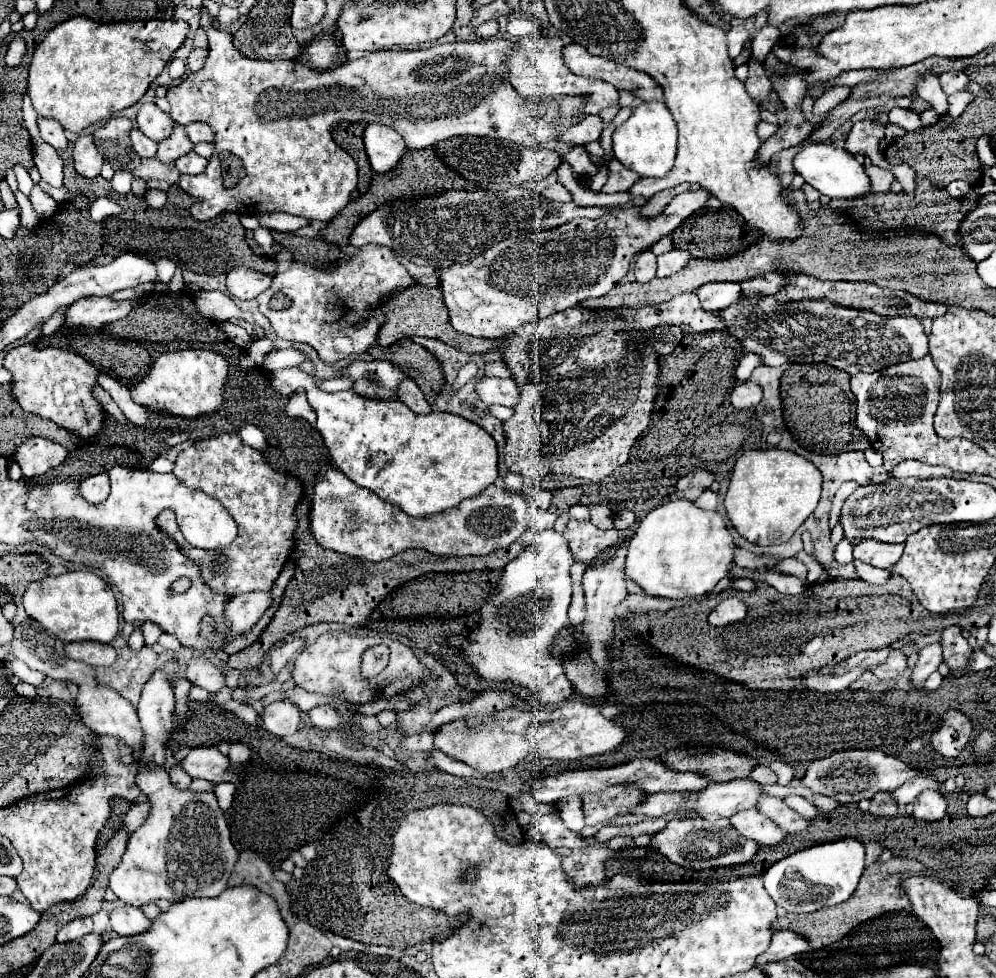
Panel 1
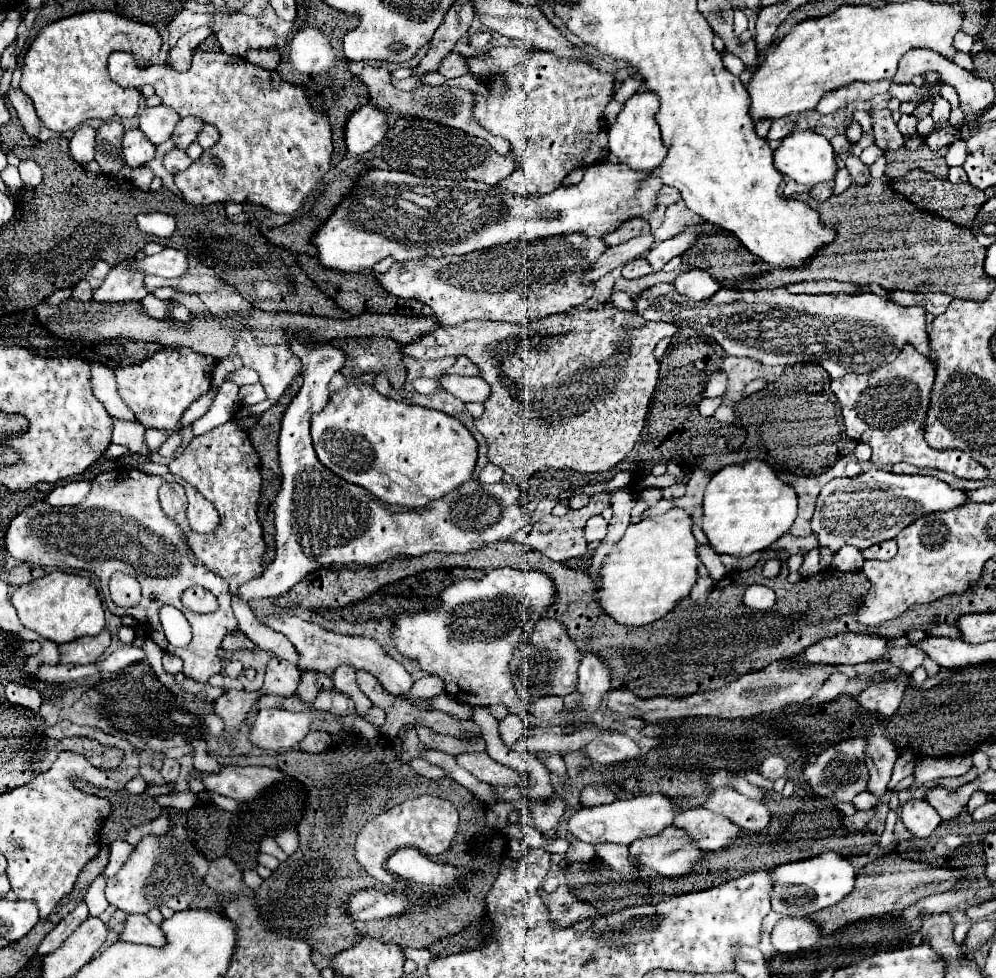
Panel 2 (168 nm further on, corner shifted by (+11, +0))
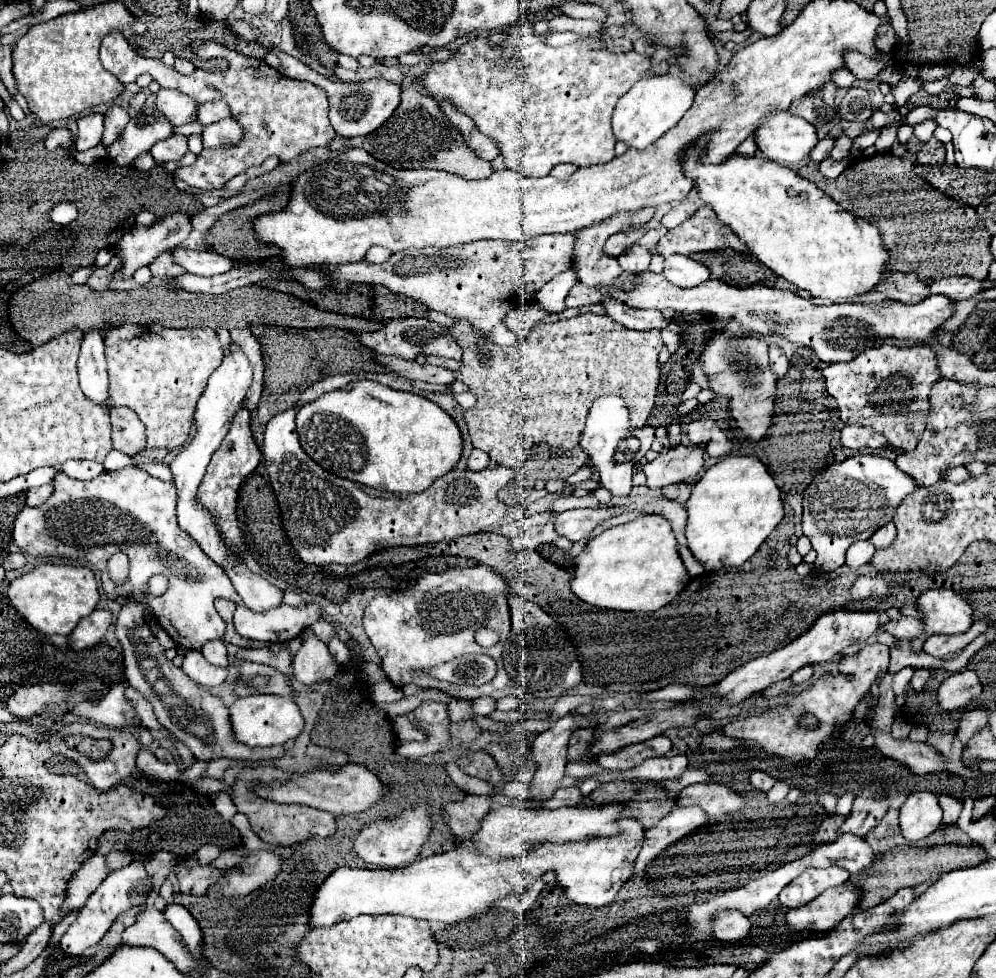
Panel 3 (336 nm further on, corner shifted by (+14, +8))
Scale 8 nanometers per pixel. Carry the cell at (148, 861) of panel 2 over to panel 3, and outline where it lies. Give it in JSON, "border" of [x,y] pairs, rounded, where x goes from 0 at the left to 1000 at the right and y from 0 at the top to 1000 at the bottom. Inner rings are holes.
{"border":[[[132,881],[130,885],[121,888],[121,890],[113,890],[109,894],[109,898],[105,898],[105,902],[101,902],[101,906],[89,916],[87,924],[81,930],[81,937],[69,947],[69,951],[63,955],[59,969],[61,973],[65,973],[67,978],[77,978],[83,971],[87,971],[89,967],[95,967],[103,957],[105,957],[109,947],[115,943],[115,939],[134,928],[134,926],[144,926],[148,916],[152,914],[154,906],[152,906],[152,896],[148,894],[146,885],[142,881]]]}

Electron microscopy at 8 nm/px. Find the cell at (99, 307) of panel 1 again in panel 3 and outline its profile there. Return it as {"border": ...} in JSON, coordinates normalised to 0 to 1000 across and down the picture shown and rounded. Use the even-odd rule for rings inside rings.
{"border":[[[172,219],[152,233],[136,231],[117,249],[115,260],[121,264],[121,282],[128,286],[136,276],[150,272],[158,260],[180,252],[192,237],[192,225],[186,219]]]}

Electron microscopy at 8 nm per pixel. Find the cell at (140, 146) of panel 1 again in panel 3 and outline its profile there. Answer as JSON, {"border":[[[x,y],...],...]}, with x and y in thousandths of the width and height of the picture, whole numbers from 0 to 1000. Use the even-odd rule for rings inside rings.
{"border":[[[156,108],[142,110],[126,129],[121,141],[109,151],[109,162],[119,170],[130,170],[140,157],[150,155],[160,143],[174,137],[174,129],[156,112]]]}

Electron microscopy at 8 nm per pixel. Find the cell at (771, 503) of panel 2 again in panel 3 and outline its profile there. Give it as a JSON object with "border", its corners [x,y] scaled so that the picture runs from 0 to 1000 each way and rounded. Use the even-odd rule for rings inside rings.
{"border":[[[732,466],[716,474],[696,497],[694,509],[690,511],[688,519],[692,528],[690,530],[692,562],[708,579],[710,585],[720,585],[726,579],[744,579],[760,564],[760,560],[770,552],[770,548],[780,540],[780,536],[784,536],[788,528],[784,501],[780,499],[778,491],[764,474],[764,470],[758,466]]]}

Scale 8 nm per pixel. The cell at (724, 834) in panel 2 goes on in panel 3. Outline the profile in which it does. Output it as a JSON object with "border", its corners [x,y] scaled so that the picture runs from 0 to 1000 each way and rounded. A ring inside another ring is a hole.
{"border":[[[680,824],[676,826],[666,838],[662,838],[656,847],[648,851],[648,863],[638,881],[636,881],[636,894],[648,892],[668,867],[682,861],[696,849],[704,847],[710,840],[710,832],[700,824]]]}

